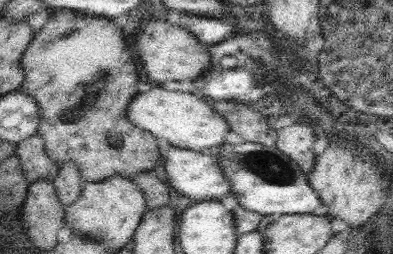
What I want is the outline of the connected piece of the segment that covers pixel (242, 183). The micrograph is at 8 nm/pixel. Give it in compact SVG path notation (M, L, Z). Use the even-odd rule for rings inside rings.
M240 142L237 144L224 143L218 146L219 152L217 162L222 167L222 173L226 181L230 183L229 194L236 198L237 204L250 212L256 212L258 215L270 216L270 214L280 215L307 215L320 204L318 193L308 184L306 176L298 164L292 162L290 157L284 156L275 146L264 147L260 143Z

